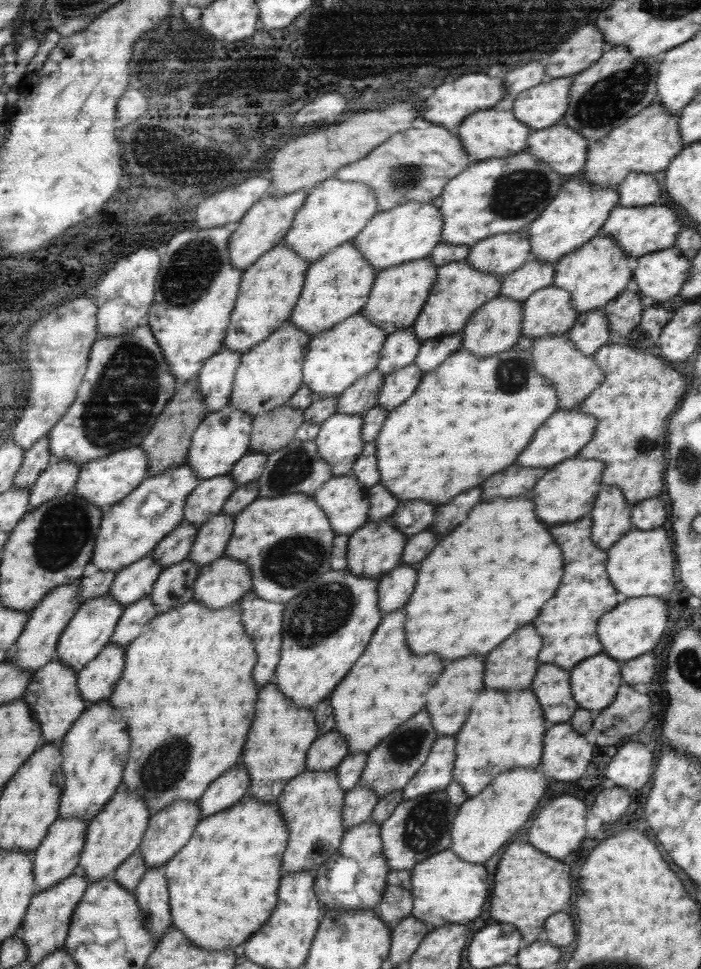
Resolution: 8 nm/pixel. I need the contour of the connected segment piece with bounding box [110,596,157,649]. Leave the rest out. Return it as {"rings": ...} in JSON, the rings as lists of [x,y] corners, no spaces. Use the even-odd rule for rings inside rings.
{"rings":[[[148,596],[128,604],[123,609],[118,623],[116,623],[110,642],[114,642],[120,648],[128,648],[130,641],[138,638],[144,632],[144,628],[156,614],[156,606]]]}

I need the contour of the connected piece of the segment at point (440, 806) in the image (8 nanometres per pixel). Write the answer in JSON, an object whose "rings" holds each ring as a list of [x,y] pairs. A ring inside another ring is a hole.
{"rings":[[[446,790],[431,792],[430,795],[418,796],[410,801],[402,800],[380,825],[383,852],[389,871],[411,873],[418,862],[450,848],[452,821],[458,807],[450,804],[445,792]]]}

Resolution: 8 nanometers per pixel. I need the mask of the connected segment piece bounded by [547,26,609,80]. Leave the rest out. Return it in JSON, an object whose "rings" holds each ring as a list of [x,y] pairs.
{"rings":[[[594,26],[580,28],[578,32],[574,32],[574,36],[570,36],[570,40],[566,40],[566,44],[558,48],[558,52],[550,56],[550,76],[547,80],[572,79],[590,64],[594,64],[608,47],[600,30],[596,30]]]}

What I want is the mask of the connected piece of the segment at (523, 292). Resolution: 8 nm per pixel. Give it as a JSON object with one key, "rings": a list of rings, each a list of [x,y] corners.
{"rings":[[[530,258],[519,270],[500,278],[500,297],[523,303],[536,290],[553,285],[554,265]]]}

